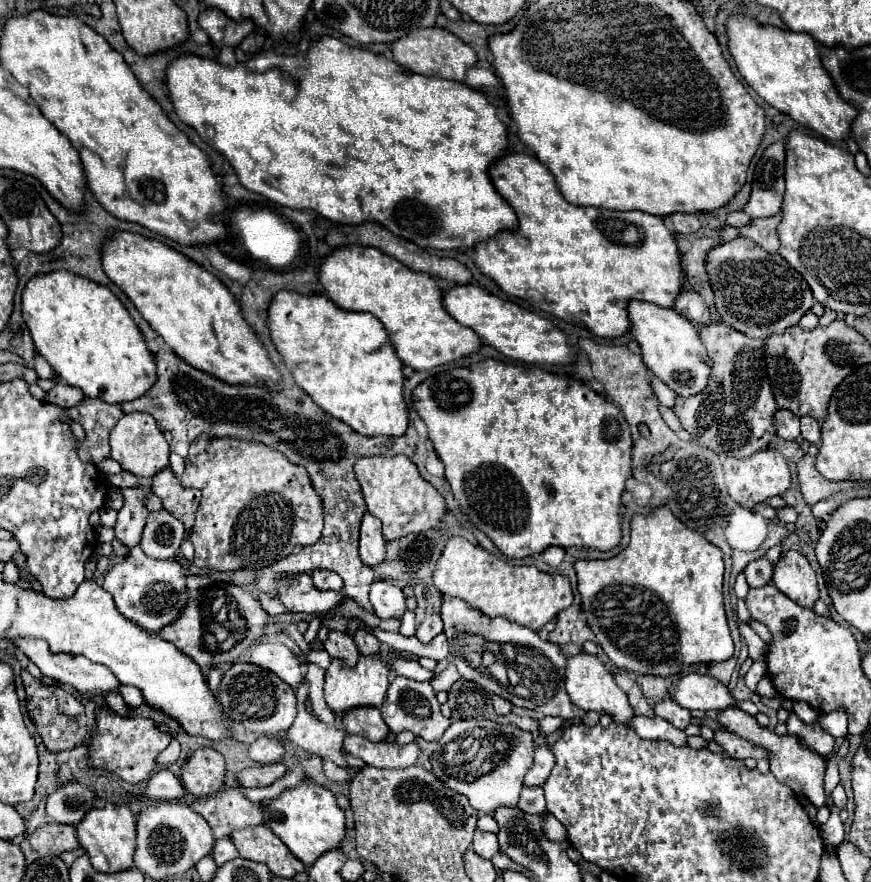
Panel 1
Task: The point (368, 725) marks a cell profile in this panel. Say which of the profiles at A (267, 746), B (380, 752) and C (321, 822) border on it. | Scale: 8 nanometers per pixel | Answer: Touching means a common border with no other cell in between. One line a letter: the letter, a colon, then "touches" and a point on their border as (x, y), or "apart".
A: apart
B: touches (367, 737)
C: apart

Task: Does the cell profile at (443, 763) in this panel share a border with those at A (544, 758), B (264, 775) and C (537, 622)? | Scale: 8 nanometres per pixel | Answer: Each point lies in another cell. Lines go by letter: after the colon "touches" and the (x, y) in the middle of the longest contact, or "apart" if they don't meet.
A: touches (528, 768)
B: apart
C: apart

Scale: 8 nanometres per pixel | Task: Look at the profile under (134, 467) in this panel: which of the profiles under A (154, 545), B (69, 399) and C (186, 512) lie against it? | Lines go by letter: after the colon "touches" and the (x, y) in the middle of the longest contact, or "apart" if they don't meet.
A: apart
B: apart
C: touches (157, 473)

